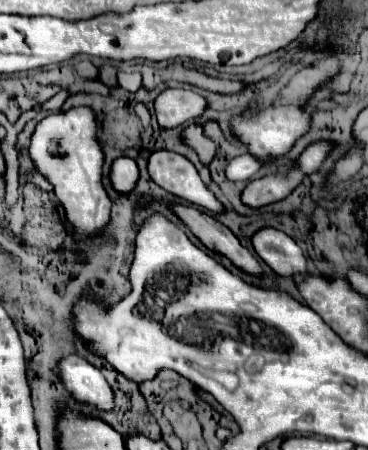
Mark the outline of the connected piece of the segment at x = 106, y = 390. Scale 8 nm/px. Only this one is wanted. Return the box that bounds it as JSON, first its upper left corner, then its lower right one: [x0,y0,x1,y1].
[60,356,112,410]

